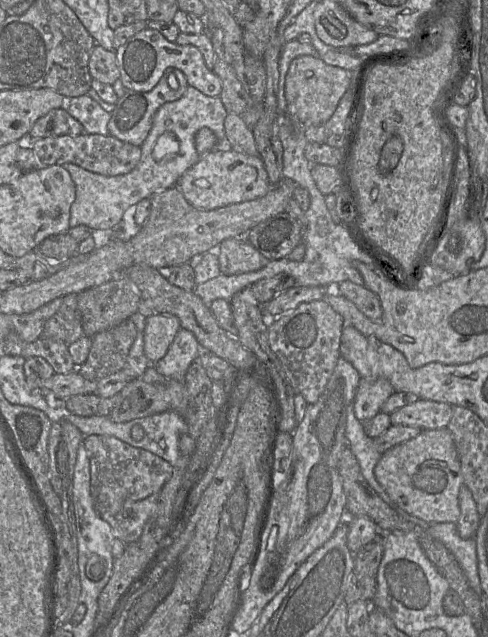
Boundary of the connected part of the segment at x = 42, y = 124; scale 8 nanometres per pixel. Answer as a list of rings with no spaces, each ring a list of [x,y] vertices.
[[[57,108],[40,117],[30,129],[29,134],[34,139],[41,139],[61,135],[78,136],[84,132],[84,127],[78,120],[65,109]]]

